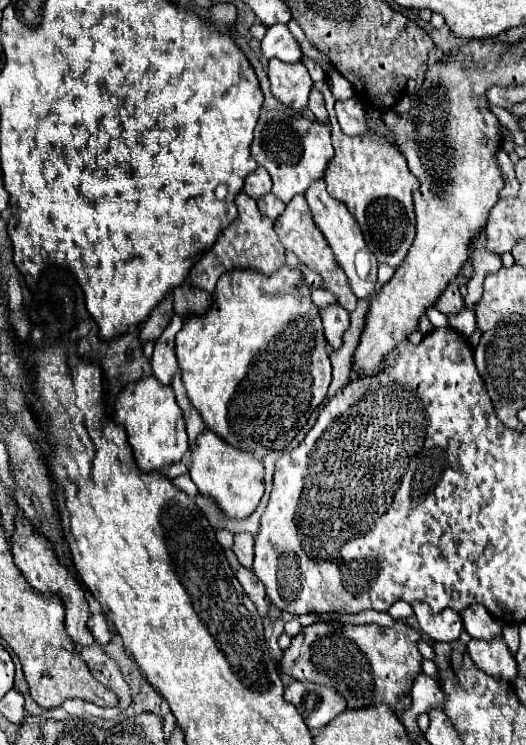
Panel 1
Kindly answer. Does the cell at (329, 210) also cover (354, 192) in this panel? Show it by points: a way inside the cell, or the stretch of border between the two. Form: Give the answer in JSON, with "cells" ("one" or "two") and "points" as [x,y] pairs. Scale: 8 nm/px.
{"cells":"two","points":[[324,180],[327,193],[336,202],[342,203],[359,224],[365,238],[365,243],[367,243],[369,251],[375,255],[378,264]]}

